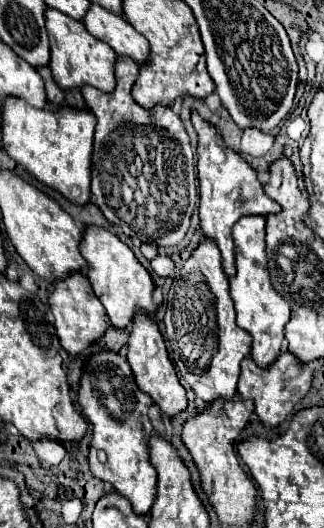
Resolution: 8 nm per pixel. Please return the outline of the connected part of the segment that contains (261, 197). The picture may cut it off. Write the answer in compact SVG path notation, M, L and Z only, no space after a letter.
M192 111L192 125L198 133L198 191L200 191L200 227L204 235L212 237L222 253L222 265L226 275L234 273L234 239L232 239L232 225L244 215L268 215L278 213L280 205L270 199L262 183L256 177L256 171L242 159L240 153L232 151L218 129L210 125L206 119L200 117L198 111Z

